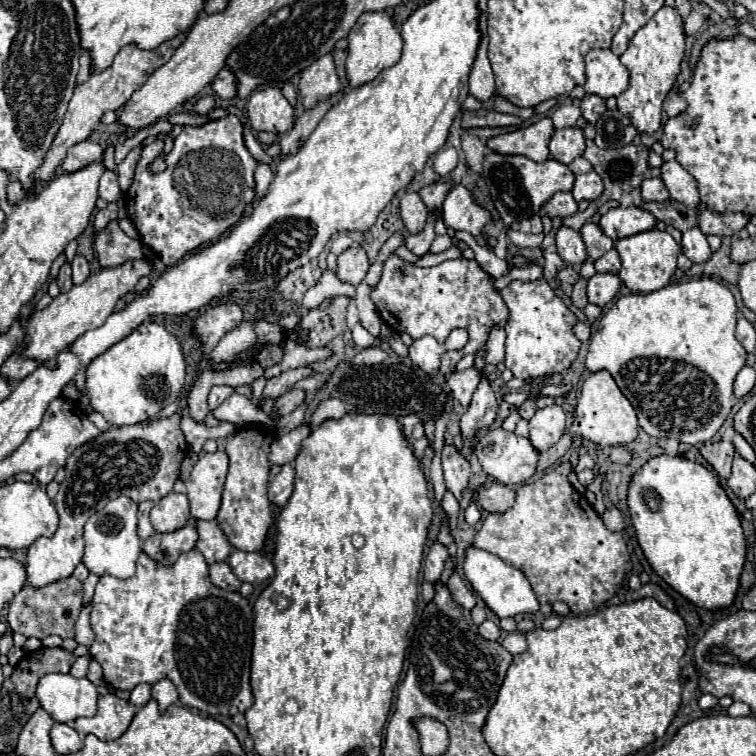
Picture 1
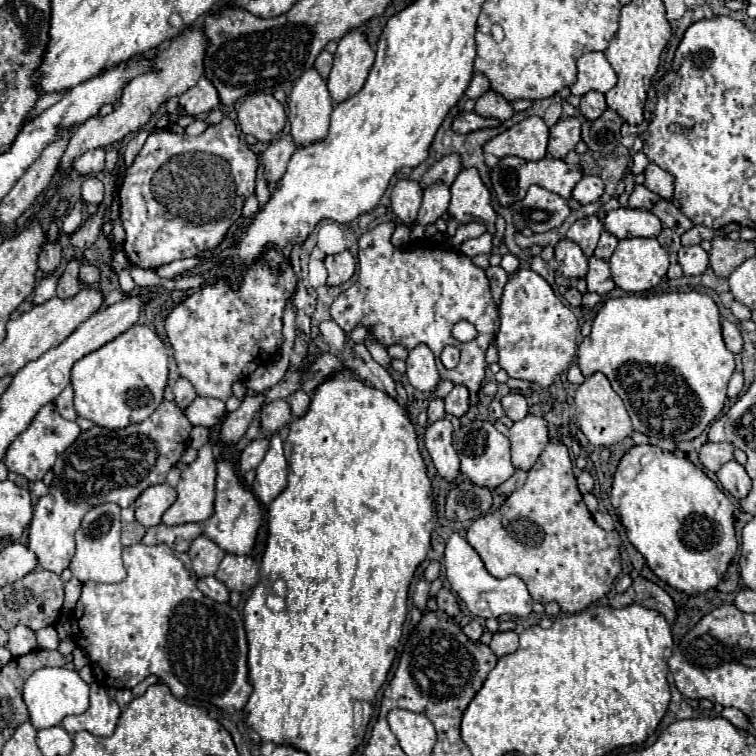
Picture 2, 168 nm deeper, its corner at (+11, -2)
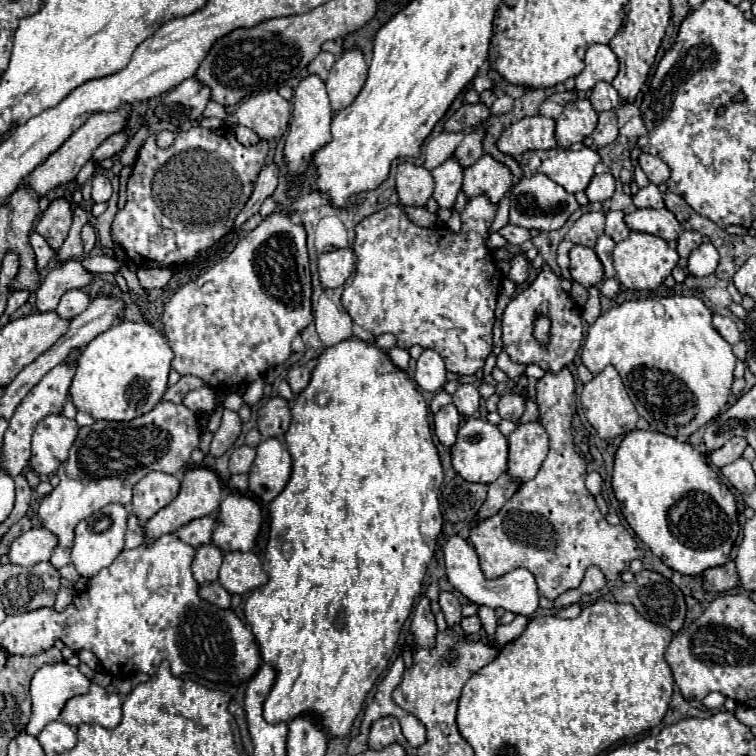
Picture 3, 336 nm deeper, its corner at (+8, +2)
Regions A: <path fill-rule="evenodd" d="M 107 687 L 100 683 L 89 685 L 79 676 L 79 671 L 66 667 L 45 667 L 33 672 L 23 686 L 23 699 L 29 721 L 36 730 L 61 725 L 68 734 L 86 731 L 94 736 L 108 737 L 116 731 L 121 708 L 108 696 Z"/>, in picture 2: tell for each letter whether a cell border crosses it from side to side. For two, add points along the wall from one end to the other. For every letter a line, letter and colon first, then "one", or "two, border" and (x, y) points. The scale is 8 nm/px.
A: two, border (89, 685), (87, 708), (81, 713), (67, 715), (60, 722), (61, 724)

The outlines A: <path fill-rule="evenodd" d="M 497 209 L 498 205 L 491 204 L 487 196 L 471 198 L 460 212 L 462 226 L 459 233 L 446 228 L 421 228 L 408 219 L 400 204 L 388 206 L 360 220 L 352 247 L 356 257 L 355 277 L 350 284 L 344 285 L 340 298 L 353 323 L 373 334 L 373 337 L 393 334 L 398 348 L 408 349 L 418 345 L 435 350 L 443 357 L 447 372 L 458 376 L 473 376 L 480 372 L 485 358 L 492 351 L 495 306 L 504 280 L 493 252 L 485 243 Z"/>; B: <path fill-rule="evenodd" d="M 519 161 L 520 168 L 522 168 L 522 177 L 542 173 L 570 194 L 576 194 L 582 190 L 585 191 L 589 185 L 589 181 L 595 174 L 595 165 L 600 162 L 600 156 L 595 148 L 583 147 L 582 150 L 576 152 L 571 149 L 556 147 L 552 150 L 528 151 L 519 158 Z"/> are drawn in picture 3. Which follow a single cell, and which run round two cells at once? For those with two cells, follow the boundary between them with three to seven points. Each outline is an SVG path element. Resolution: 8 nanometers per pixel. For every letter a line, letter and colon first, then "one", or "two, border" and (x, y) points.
A: one
B: one

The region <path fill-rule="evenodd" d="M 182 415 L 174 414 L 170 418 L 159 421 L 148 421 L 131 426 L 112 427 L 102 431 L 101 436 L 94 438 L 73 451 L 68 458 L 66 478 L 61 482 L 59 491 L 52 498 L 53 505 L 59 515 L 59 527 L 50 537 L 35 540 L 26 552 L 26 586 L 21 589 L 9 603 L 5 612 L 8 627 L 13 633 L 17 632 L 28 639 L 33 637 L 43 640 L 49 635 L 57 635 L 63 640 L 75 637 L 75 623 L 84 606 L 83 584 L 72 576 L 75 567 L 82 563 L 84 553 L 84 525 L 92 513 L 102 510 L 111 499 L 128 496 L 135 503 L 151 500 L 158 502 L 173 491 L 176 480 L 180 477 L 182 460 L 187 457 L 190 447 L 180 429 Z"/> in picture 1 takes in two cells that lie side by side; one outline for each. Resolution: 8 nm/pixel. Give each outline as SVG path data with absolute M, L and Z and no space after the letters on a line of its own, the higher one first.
M174 414L164 420L112 427L73 451L64 467L67 477L52 498L59 515L59 527L53 536L38 538L26 549L27 586L43 589L73 574L83 559L84 525L92 513L102 510L111 499L128 496L135 503L144 500L158 502L173 491L180 477L182 460L190 451L180 429L181 417Z
M69 576L60 582L54 582L43 589L23 587L9 603L5 612L8 627L28 639L33 637L43 640L49 635L57 635L63 640L75 637L75 623L84 606L83 584L75 576Z

